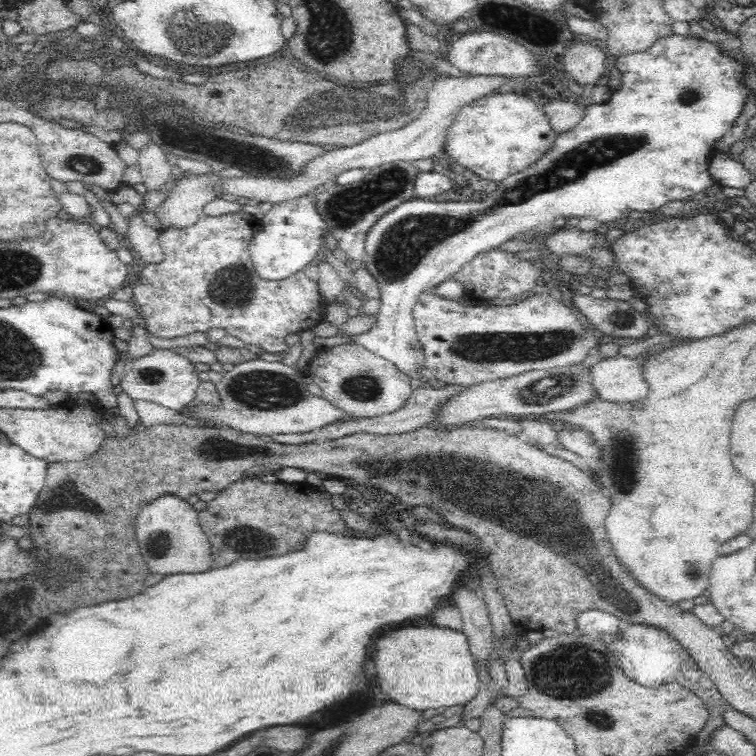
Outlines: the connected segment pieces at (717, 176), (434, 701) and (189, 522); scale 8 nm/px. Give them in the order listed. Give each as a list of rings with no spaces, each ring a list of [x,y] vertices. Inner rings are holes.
[[[714,154],[708,158],[707,163],[711,177],[721,187],[745,189],[750,184],[751,174],[740,161],[729,154]]]
[[[435,626],[402,628],[378,638],[374,656],[380,688],[392,696],[394,703],[420,713],[428,708],[444,710],[465,706],[481,688],[475,658],[462,632]],[[400,694],[404,694],[404,700],[396,698]]]
[[[170,494],[154,500],[138,514],[135,535],[143,564],[148,564],[152,574],[196,574],[208,570],[212,564],[211,542],[199,525],[199,513],[187,501]]]

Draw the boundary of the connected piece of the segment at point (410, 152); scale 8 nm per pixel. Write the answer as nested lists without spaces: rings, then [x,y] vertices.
[[[476,75],[471,78],[452,77],[438,78],[438,82],[432,86],[427,94],[427,105],[424,112],[409,122],[406,126],[397,131],[388,131],[378,136],[369,138],[355,146],[330,147],[325,154],[314,158],[304,164],[302,170],[292,172],[288,178],[266,178],[266,176],[250,176],[245,174],[241,178],[226,178],[219,173],[215,173],[212,178],[212,191],[216,195],[233,194],[244,198],[262,202],[282,202],[288,198],[296,198],[300,195],[318,188],[320,184],[329,185],[342,171],[352,168],[374,168],[386,163],[395,161],[412,161],[420,159],[430,159],[444,148],[446,143],[447,128],[454,122],[460,109],[468,102],[474,102],[483,96],[490,95],[495,89],[500,89],[506,80],[500,76]]]

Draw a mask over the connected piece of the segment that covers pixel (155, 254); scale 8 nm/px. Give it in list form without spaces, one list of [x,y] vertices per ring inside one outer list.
[[[137,212],[129,217],[127,237],[144,264],[156,264],[164,258],[159,243],[159,232],[146,225],[142,216]]]

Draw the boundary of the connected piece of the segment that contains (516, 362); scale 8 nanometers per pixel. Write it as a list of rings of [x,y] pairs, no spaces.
[[[427,291],[417,296],[412,318],[425,368],[446,385],[464,387],[542,368],[578,365],[592,348],[600,345],[578,316],[550,294],[536,294],[518,304],[498,306],[444,299]]]

